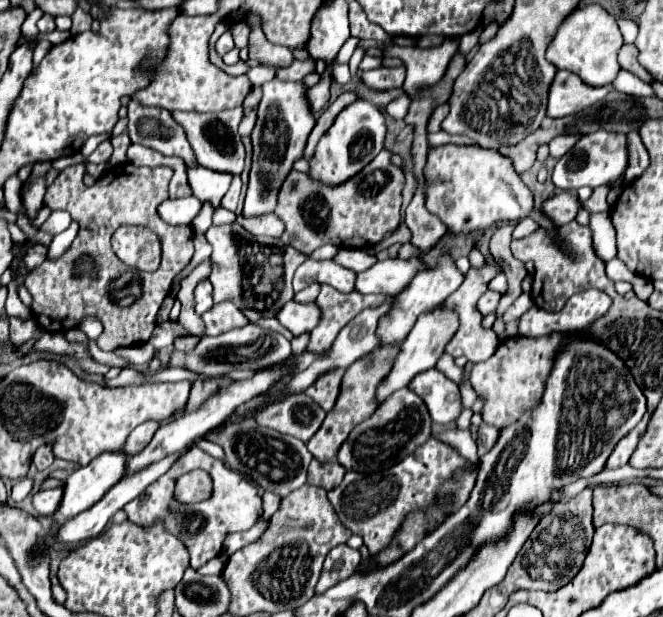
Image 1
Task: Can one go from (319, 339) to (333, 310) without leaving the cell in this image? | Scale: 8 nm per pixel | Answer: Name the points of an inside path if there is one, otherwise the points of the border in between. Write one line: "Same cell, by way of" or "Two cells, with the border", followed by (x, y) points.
Same cell, by way of (324, 324)

